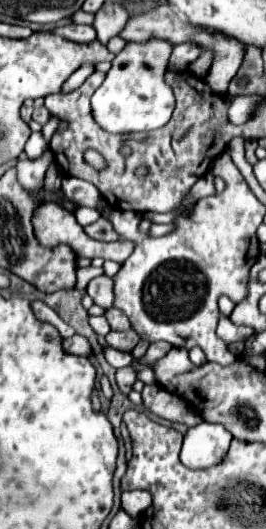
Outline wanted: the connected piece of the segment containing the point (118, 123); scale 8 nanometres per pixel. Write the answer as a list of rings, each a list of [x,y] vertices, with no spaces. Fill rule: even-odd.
[[[149,39],[149,43],[127,43],[123,51],[115,55],[105,81],[91,99],[93,117],[99,127],[109,133],[129,133],[151,131],[167,125],[175,109],[173,91],[165,83],[165,71],[171,53],[173,43],[167,39]]]

